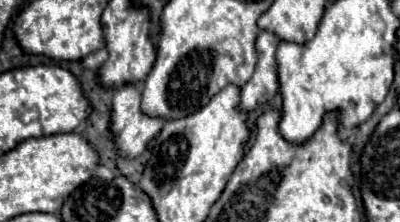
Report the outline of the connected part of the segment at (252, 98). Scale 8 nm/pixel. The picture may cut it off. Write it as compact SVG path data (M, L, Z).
M260 31L256 39L256 51L258 51L258 63L256 71L250 77L250 81L242 87L242 101L240 107L244 111L252 111L258 105L266 103L278 93L278 67L276 67L276 47L278 37L270 31Z

